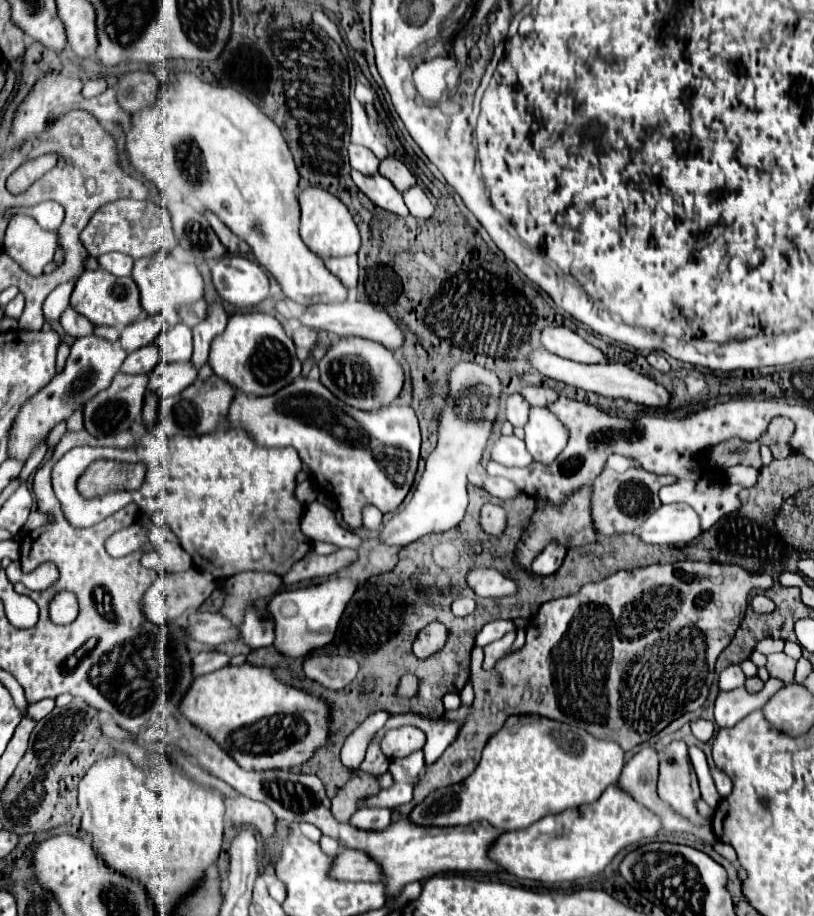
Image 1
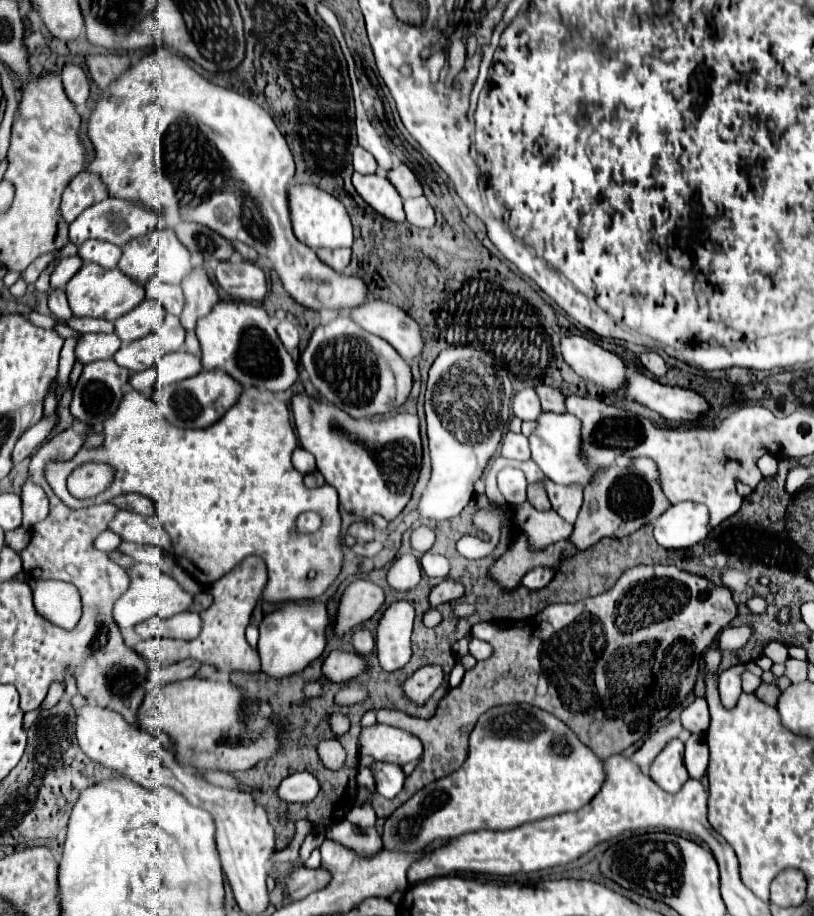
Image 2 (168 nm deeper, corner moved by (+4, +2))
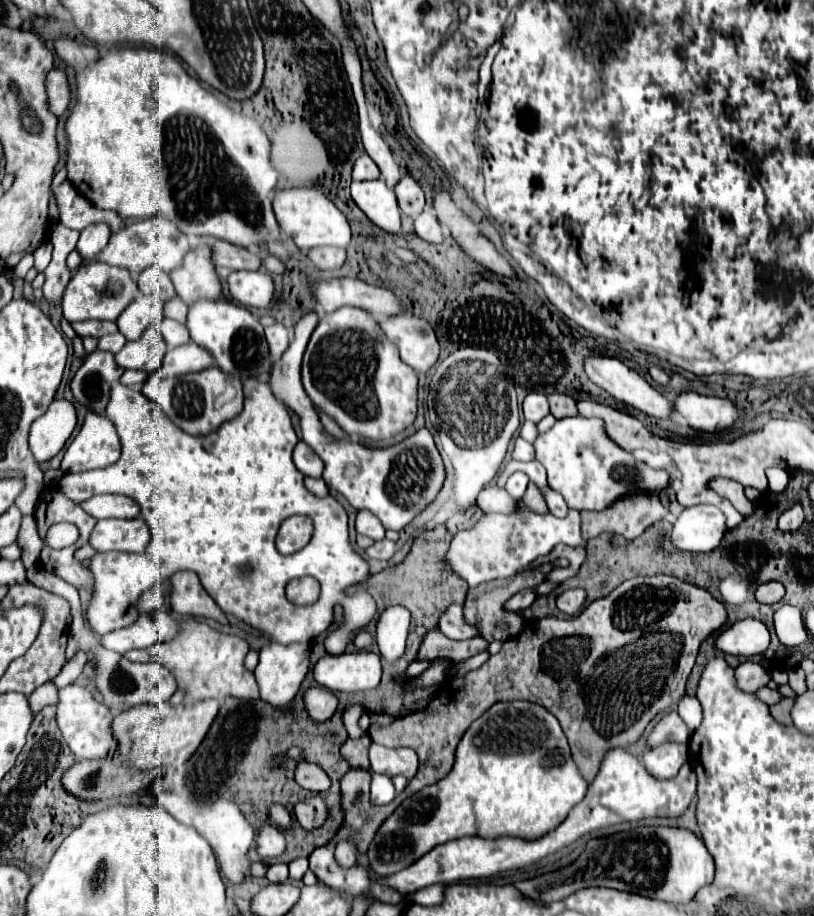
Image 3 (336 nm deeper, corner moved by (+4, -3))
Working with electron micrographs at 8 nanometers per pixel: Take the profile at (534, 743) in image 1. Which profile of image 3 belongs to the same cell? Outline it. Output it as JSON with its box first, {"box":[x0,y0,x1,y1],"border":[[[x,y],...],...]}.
{"box":[368,701,588,873],"border":[[[504,701],[492,705],[480,719],[476,719],[468,727],[454,755],[454,767],[444,779],[414,793],[380,825],[368,847],[368,867],[372,873],[398,873],[418,861],[436,845],[468,835],[478,835],[484,839],[540,839],[566,819],[570,809],[584,799],[588,789],[588,783],[580,777],[572,761],[570,747],[558,719],[548,709],[532,701]]]}

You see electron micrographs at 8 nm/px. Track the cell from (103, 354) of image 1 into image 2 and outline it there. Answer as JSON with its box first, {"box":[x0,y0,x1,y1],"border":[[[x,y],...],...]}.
{"box":[76,334,120,366],"border":[[[82,334],[76,344],[76,360],[86,366],[96,360],[108,360],[120,350],[120,338],[116,334]]]}

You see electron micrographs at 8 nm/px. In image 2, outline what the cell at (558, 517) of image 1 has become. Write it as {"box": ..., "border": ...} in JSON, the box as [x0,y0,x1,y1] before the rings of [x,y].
{"box":[490,534,578,590],"border":[[[516,534],[514,542],[508,546],[506,554],[502,554],[494,566],[490,568],[490,576],[506,590],[512,590],[520,584],[522,576],[534,566],[558,566],[560,558],[574,556],[578,548],[566,538],[556,544],[550,544],[544,550],[530,550],[528,538],[524,534]]]}

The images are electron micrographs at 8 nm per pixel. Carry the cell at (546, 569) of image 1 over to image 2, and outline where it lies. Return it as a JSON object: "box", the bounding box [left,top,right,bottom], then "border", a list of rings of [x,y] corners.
{"box":[522,566,554,590],"border":[[[536,566],[532,568],[524,578],[522,578],[522,584],[530,590],[540,590],[544,588],[554,576],[554,568],[548,568],[548,566]]]}

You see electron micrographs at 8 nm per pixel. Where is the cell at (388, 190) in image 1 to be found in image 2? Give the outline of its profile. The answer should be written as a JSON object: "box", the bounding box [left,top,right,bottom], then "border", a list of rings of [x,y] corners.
{"box":[352,174,404,222],"border":[[[352,174],[352,184],[356,188],[356,192],[366,200],[366,204],[370,204],[378,214],[382,214],[384,218],[392,220],[392,222],[404,222],[404,210],[402,210],[402,198],[396,192],[396,188],[392,188],[390,180],[378,174]]]}

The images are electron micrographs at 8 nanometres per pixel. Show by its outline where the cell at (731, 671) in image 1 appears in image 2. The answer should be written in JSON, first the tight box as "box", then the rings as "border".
{"box":[740,672,762,694],"border":[[[742,672],[740,678],[742,678],[742,690],[748,692],[748,694],[754,692],[754,690],[760,686],[760,682],[762,682],[758,676],[754,676],[754,674],[750,674],[750,672]]]}

